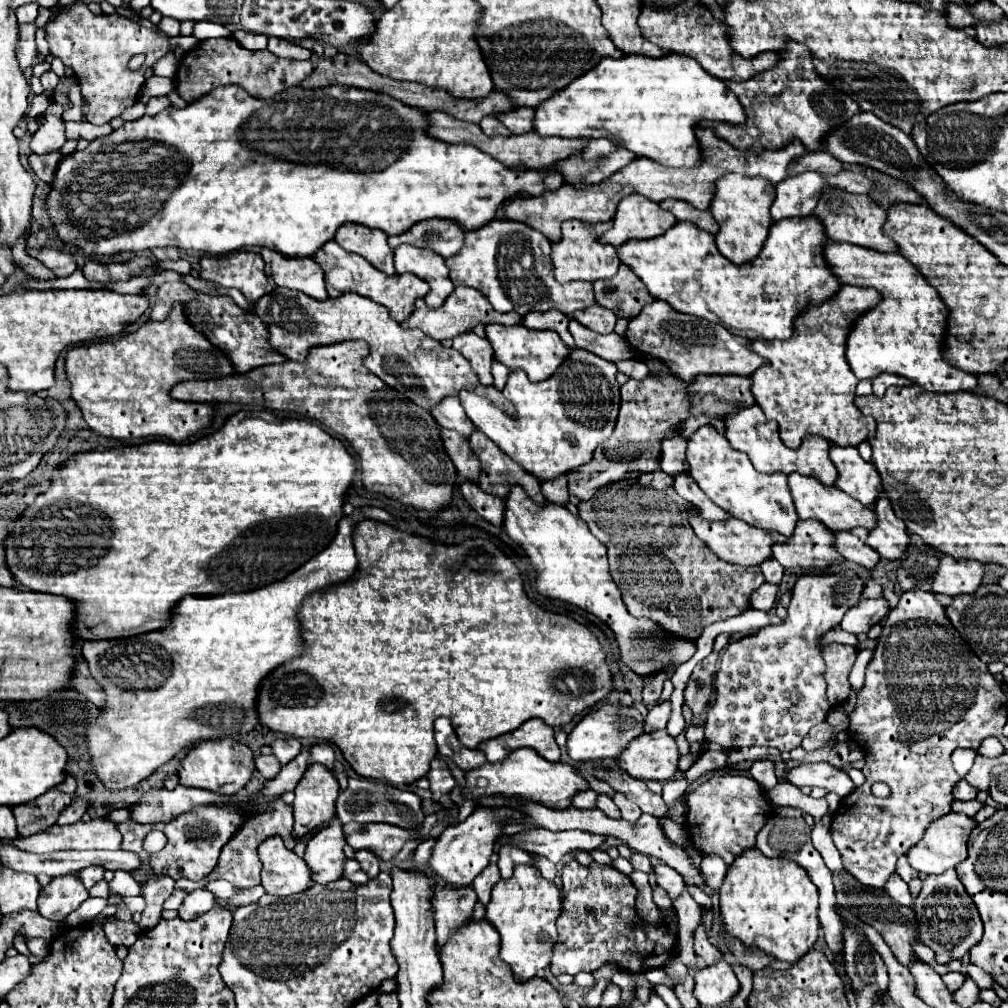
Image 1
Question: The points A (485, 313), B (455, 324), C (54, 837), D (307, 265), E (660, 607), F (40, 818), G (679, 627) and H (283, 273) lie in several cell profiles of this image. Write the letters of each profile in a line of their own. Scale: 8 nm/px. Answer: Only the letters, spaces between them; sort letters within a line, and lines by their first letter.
A B
C
D H
E G
F

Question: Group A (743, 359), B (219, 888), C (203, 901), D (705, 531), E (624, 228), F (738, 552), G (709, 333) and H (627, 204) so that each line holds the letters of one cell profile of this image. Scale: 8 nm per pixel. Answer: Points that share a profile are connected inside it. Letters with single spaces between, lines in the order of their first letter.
A G
B
C
D F
E H

